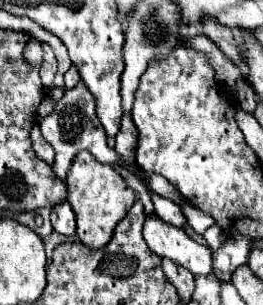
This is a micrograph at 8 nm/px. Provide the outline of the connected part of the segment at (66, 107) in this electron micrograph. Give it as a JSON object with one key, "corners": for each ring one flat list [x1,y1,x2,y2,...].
{"corners":[[82,82,76,88,66,90,64,98,54,106,54,112,50,116,42,118,38,124,40,124,42,136,52,144,52,148,56,152,54,172,58,174,60,180,66,180,66,174,72,164,72,156,76,156,82,150,88,150,102,164,119,163,120,156,114,149,106,146,106,132,94,114,94,96,86,90,86,86]]}

